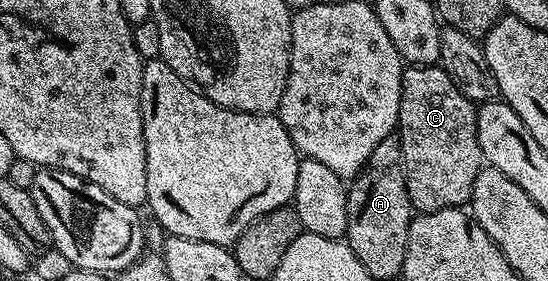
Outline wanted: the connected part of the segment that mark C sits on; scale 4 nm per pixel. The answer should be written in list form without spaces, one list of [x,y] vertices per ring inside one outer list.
[[[408,65],[404,69],[397,133],[401,140],[405,180],[412,211],[428,214],[445,208],[463,208],[470,203],[473,180],[477,180],[477,172],[485,165],[478,146],[476,109],[476,103],[470,102],[461,93],[457,84],[453,84],[453,80],[443,71],[442,65]]]

